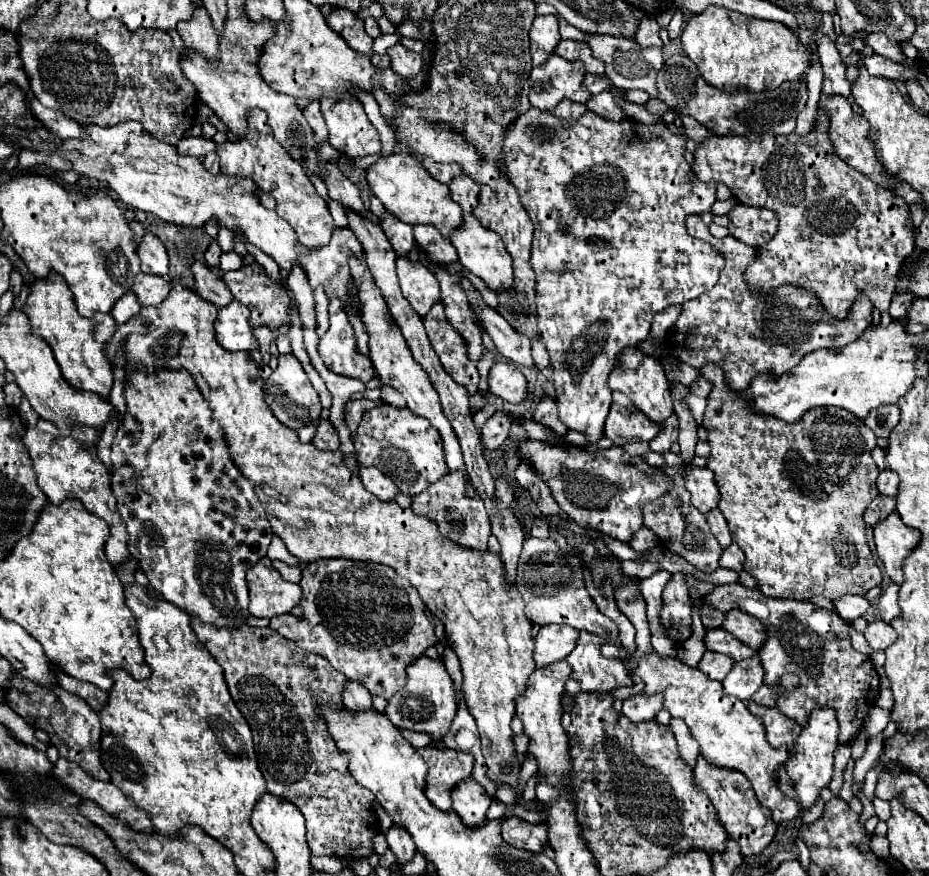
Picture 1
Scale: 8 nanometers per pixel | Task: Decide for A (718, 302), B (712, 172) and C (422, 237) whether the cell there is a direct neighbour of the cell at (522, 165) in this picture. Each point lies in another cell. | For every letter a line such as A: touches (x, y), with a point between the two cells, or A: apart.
A: touches (713, 248)
B: touches (700, 178)
C: apart

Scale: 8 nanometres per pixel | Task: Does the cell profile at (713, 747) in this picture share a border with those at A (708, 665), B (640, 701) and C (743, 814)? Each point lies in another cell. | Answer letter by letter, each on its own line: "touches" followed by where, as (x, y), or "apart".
A: touches (708, 677)
B: touches (655, 693)
C: touches (749, 782)

